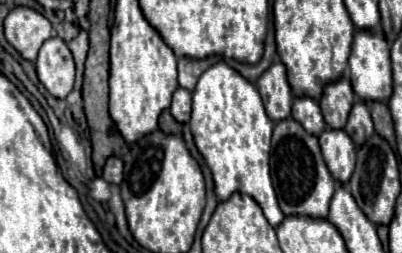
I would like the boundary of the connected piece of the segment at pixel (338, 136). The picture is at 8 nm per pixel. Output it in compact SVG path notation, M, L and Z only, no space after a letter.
M326 129L318 139L328 171L338 183L346 185L356 163L356 147L352 139L346 135L346 131L332 129Z

